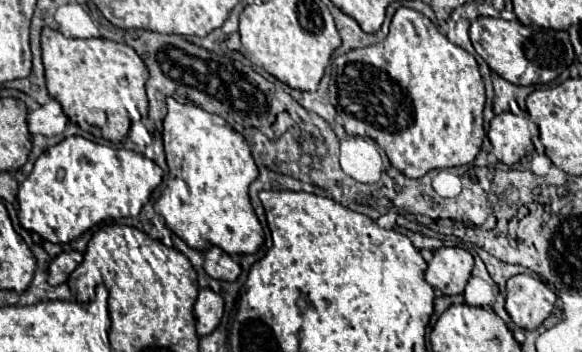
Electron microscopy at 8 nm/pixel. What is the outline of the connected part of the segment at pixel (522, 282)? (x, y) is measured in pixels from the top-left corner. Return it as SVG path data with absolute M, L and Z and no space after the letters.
M519 274L507 280L505 310L511 320L525 330L539 328L543 320L549 318L555 300L555 292L539 276Z

